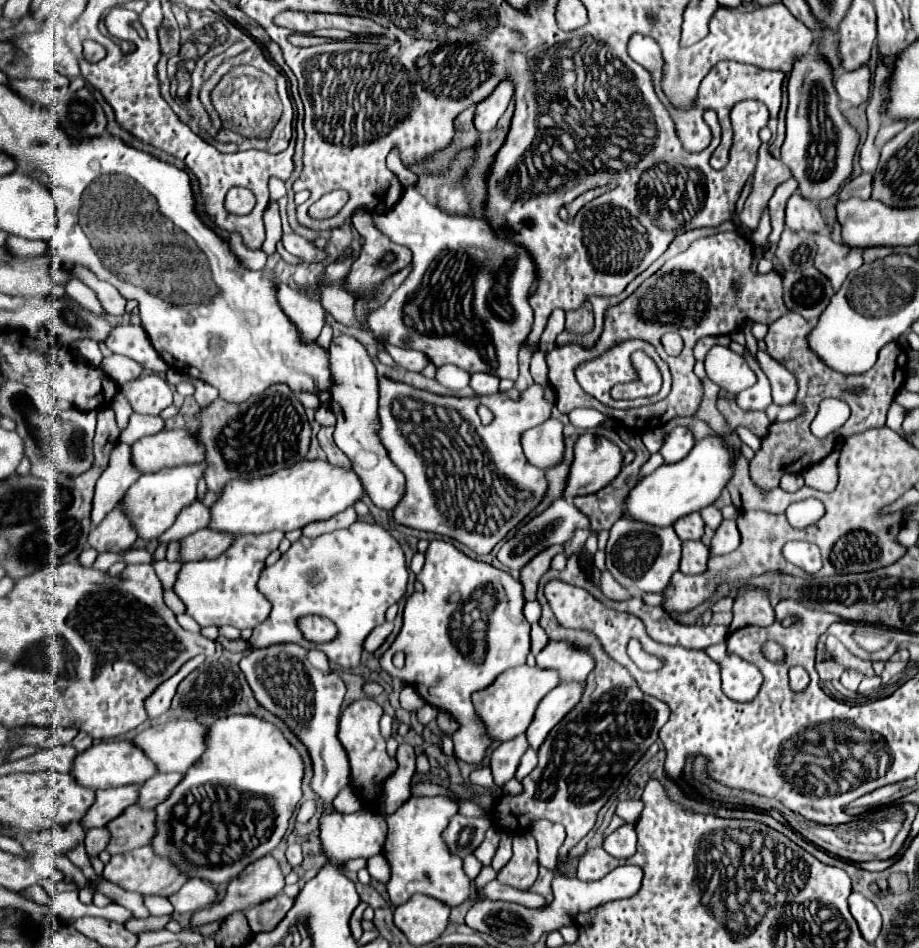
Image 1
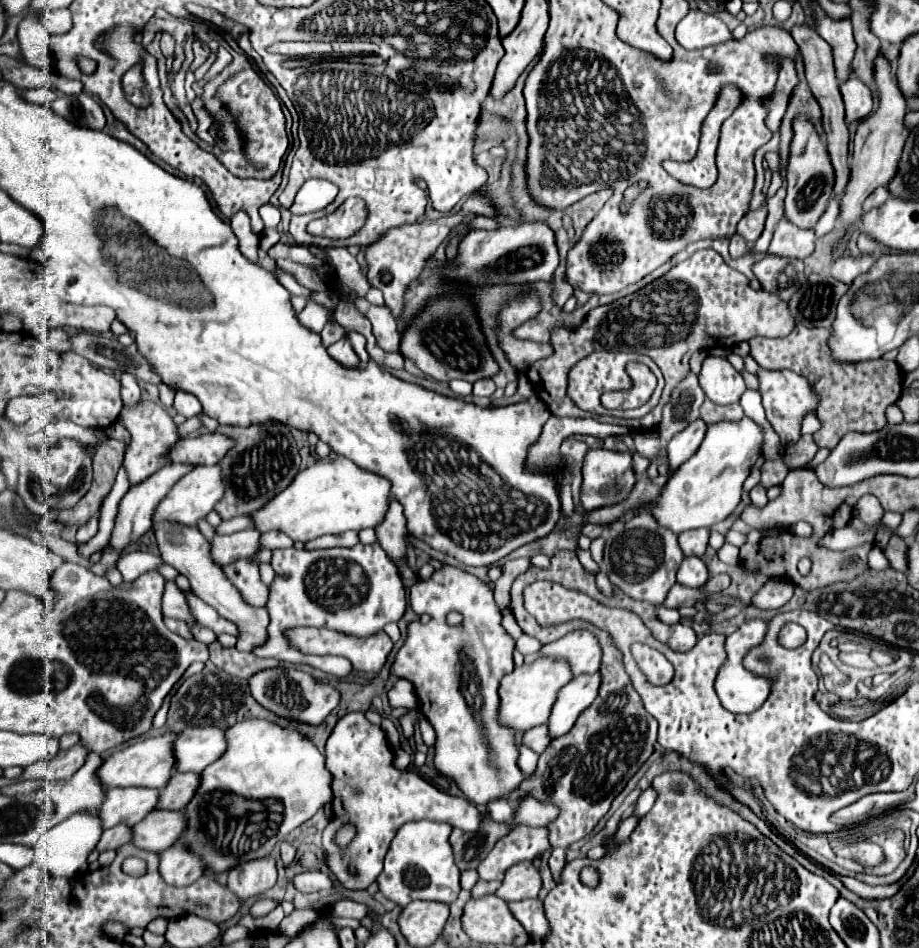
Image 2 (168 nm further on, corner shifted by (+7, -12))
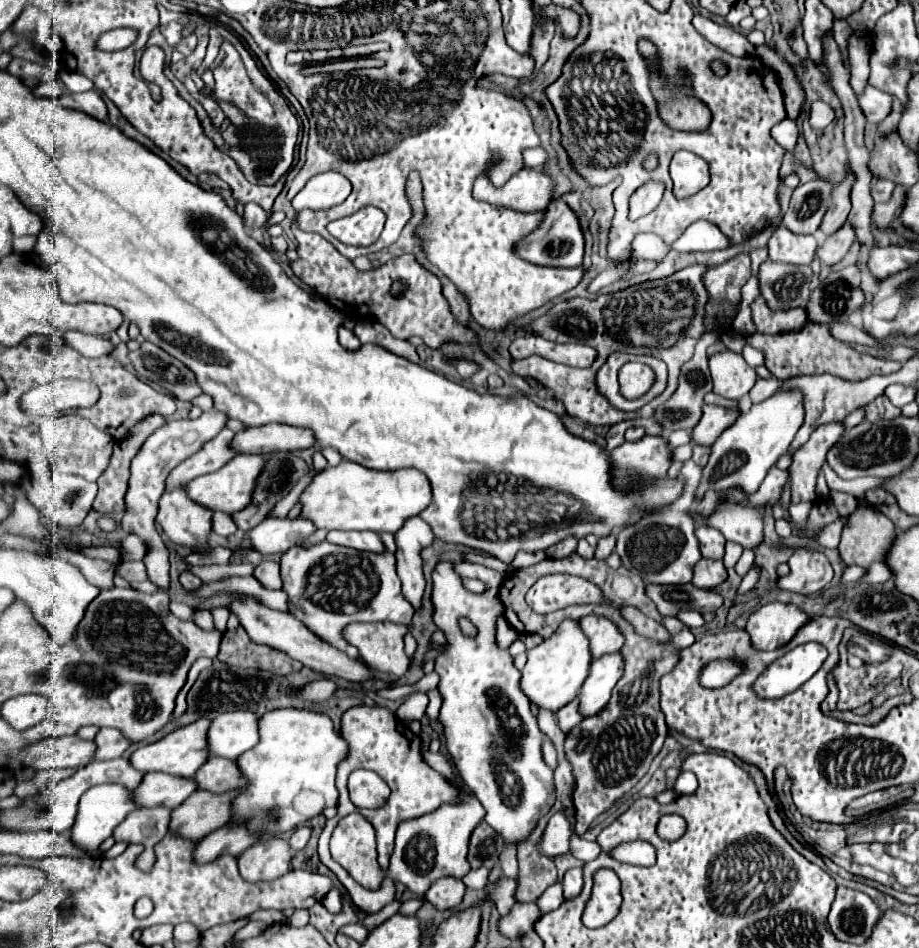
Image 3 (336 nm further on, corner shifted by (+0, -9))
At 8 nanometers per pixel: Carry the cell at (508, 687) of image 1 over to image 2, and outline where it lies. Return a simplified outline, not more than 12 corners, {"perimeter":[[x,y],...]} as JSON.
{"perimeter":[[538,657],[500,683],[500,721],[546,723],[568,661]]}

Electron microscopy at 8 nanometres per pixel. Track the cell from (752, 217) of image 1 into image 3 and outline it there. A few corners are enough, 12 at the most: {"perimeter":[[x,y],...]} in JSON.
{"perimeter":[[749,254],[713,266],[703,282],[711,294],[707,330],[729,316],[751,276]]}

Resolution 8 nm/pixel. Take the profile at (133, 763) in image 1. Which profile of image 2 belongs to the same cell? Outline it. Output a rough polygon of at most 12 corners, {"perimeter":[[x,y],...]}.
{"perimeter":[[164,733],[104,759],[104,785],[162,789],[176,769]]}

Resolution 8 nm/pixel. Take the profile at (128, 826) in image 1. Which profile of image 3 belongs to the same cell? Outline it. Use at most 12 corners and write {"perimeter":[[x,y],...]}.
{"perimeter":[[197,790],[171,810],[167,832],[201,840],[229,820],[233,794]]}

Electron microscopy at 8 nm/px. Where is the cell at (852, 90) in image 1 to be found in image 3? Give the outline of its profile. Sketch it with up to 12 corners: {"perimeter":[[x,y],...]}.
{"perimeter":[[875,86],[857,96],[867,122],[891,112],[891,96]]}

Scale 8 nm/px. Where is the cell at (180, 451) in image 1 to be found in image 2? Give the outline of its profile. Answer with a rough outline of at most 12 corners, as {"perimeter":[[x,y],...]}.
{"perimeter":[[222,433],[186,437],[172,463],[214,465],[234,447]]}

